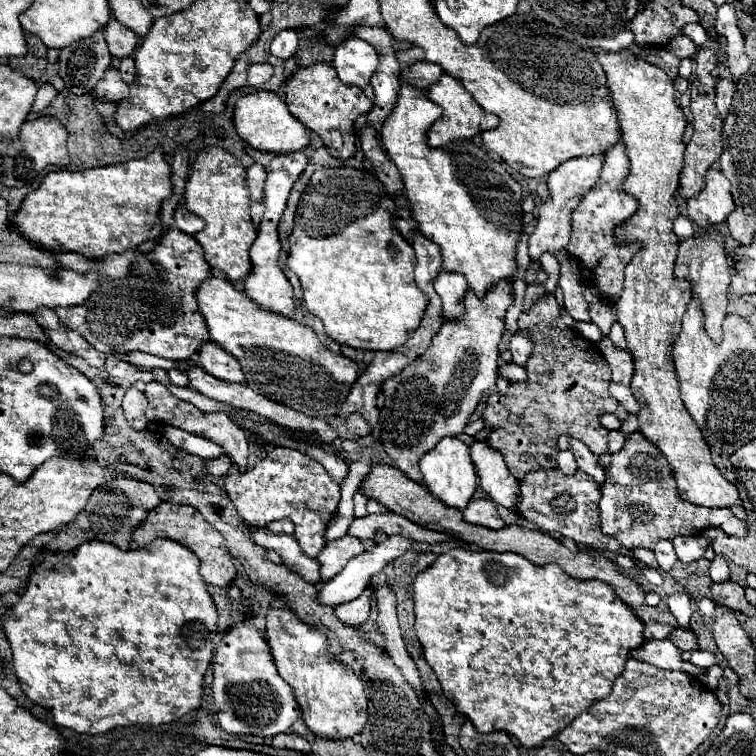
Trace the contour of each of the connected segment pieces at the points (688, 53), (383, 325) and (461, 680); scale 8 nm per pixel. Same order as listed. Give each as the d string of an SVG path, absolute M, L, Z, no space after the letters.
M681 34L675 36L673 40L669 40L663 48L677 58L693 58L697 52L697 46L693 44L693 40L689 40L687 36L681 36Z
M327 168L327 170L317 170L305 192L301 194L301 200L297 204L297 212L295 212L295 228L293 228L293 234L289 236L291 240L291 246L289 246L289 258L287 258L287 266L299 276L299 282L301 282L301 288L303 288L303 300L305 300L305 308L321 318L323 326L325 326L325 332L327 336L331 336L337 344L345 344L345 346L351 346L355 350L393 350L393 348L399 348L401 344L405 344L405 340L419 328L421 324L421 318L423 318L423 312L427 308L427 296L417 288L415 284L415 278L413 278L413 270L415 270L415 252L411 248L411 244L399 234L399 230L393 226L393 208L395 208L395 202L393 198L389 196L389 192L385 190L385 186L367 170L357 170L357 168Z
M453 548L445 554L441 554L433 566L425 568L417 574L413 584L413 600L415 600L415 634L421 642L423 656L433 668L443 694L455 704L455 708L465 714L473 726L479 732L497 732L503 730L507 734L517 736L517 740L525 748L535 748L543 744L545 740L553 738L561 728L569 726L581 712L585 712L595 700L601 700L609 696L611 684L615 678L623 672L625 662L629 658L629 650L639 648L639 644L645 642L643 636L643 622L633 614L633 610L621 602L621 598L613 592L609 584L603 584L601 580L577 580L565 574L557 564L545 564L535 566L527 558L511 552L487 552L487 550L465 550L465 548Z

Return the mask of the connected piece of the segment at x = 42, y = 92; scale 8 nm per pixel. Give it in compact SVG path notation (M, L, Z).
M45 82L45 84L39 88L37 96L35 96L35 102L33 102L33 110L35 110L35 112L41 112L43 108L47 108L47 106L51 104L51 100L53 100L55 96L57 96L57 90L53 88L53 84Z

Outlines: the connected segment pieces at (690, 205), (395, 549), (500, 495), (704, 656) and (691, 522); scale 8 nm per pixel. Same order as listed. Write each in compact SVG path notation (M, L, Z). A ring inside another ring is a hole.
M709 168L705 180L707 184L701 194L687 200L687 214L701 228L725 222L735 208L731 184L719 170Z
M389 536L383 544L377 544L375 550L363 552L353 560L349 560L349 564L337 576L327 580L317 594L317 602L321 606L331 606L331 608L351 602L369 586L369 578L373 574L381 572L385 564L393 562L409 548L411 548L409 538Z
M473 440L471 458L479 474L479 484L489 498L509 510L515 510L513 506L519 500L519 480L511 476L501 452L493 452L485 440Z
M703 650L693 652L693 654L691 654L691 662L693 662L695 666L701 666L701 668L711 668L711 666L717 664L717 662L715 662L715 656L713 656L711 652L703 652Z
M641 432L631 434L631 438L625 442L621 452L599 456L599 464L605 470L605 482L601 488L603 496L599 502L601 530L609 536L615 536L625 548L653 548L659 540L673 540L673 536L697 536L707 526L716 526L727 534L739 536L739 538L747 534L747 524L739 520L731 512L731 508L703 508L703 506L693 506L681 500L665 456L661 454L659 448L653 448L653 444L647 442Z

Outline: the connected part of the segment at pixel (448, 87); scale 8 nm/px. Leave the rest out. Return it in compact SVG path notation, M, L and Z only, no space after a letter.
M447 74L441 76L441 80L437 80L437 84L431 84L431 90L425 90L425 96L435 102L437 106L441 106L443 116L439 120L433 122L433 126L427 132L427 142L429 146L437 148L437 146L447 146L453 140L461 140L461 138L473 138L485 130L493 130L499 124L499 118L495 114L485 112L475 100L473 96L463 88L463 84Z

